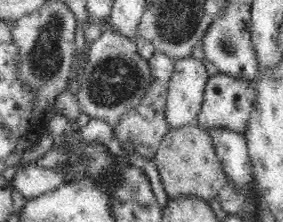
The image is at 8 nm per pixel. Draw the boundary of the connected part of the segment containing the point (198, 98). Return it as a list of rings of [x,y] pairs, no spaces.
[[[193,56],[176,59],[165,109],[165,119],[170,129],[195,123],[204,102],[210,69],[206,62],[200,62]]]

